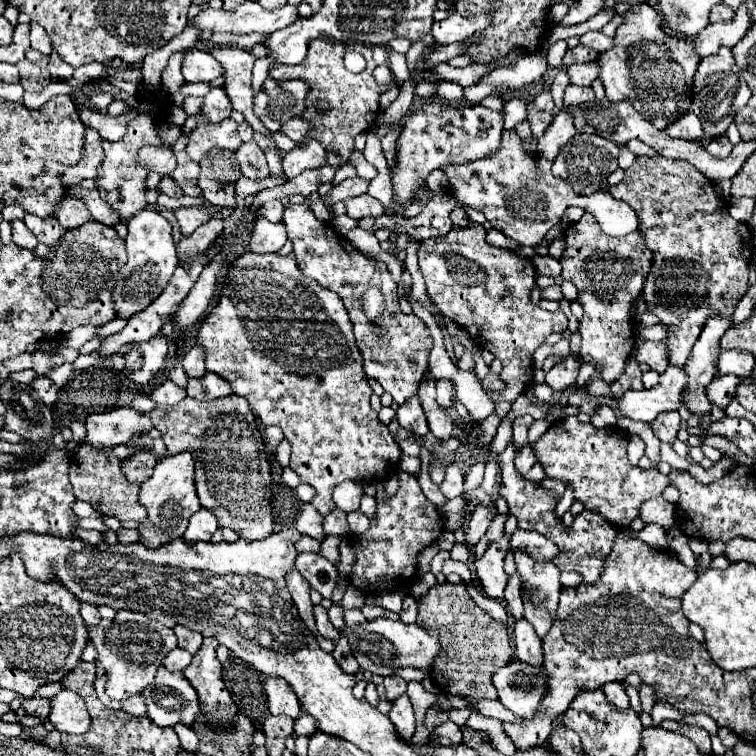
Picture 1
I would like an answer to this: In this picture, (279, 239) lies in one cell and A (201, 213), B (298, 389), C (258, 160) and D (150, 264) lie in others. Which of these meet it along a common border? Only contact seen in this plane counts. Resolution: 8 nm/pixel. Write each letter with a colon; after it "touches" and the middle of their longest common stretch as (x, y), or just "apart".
A: apart
B: touches (262, 253)
C: apart
D: apart

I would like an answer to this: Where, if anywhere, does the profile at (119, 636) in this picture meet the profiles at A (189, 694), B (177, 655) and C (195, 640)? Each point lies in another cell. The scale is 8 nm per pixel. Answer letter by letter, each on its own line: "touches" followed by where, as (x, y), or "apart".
A: touches (153, 679)
B: touches (167, 654)
C: touches (176, 636)

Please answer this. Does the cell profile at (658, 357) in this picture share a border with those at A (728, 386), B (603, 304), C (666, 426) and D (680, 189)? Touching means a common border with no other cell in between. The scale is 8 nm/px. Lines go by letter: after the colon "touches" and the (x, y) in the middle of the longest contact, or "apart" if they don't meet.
A: apart
B: touches (633, 348)
C: apart
D: touches (667, 352)

